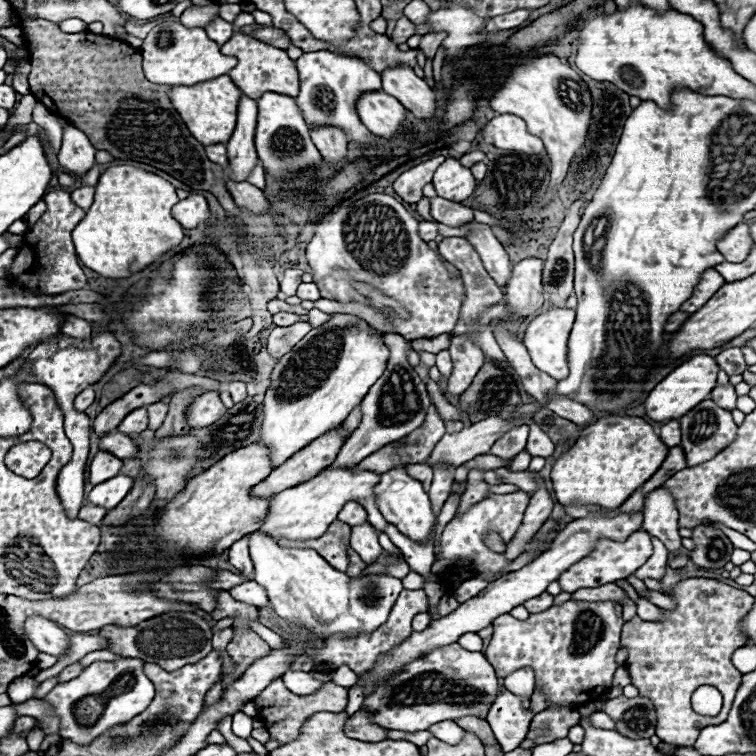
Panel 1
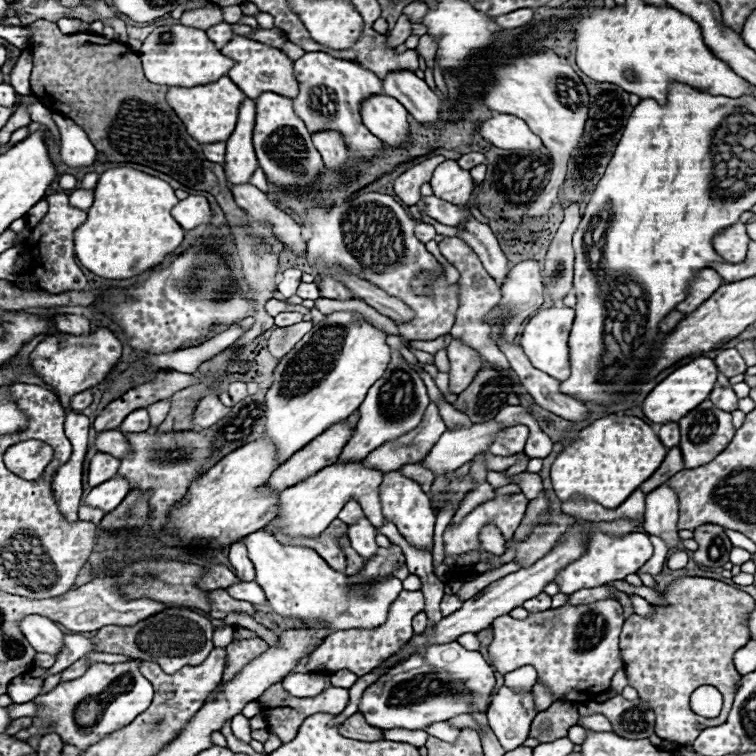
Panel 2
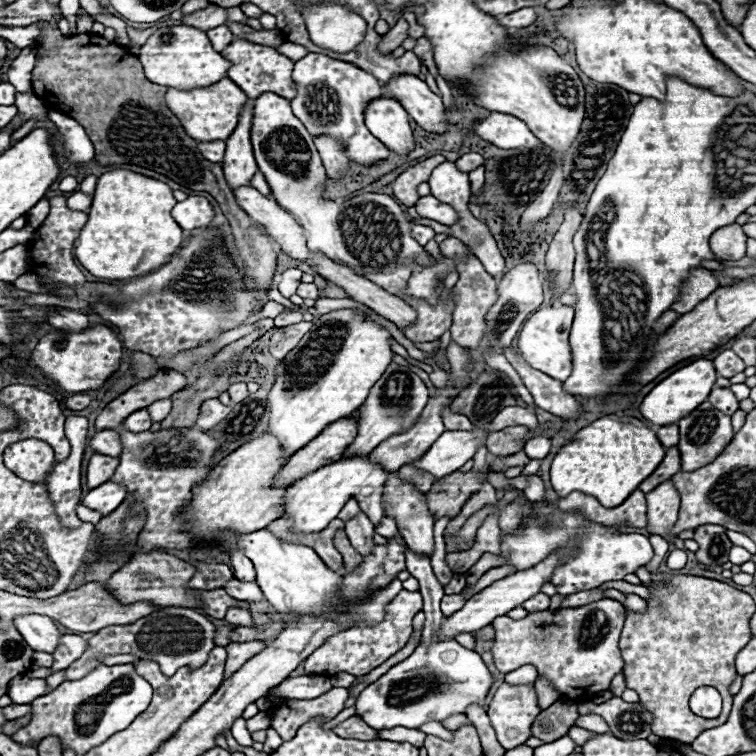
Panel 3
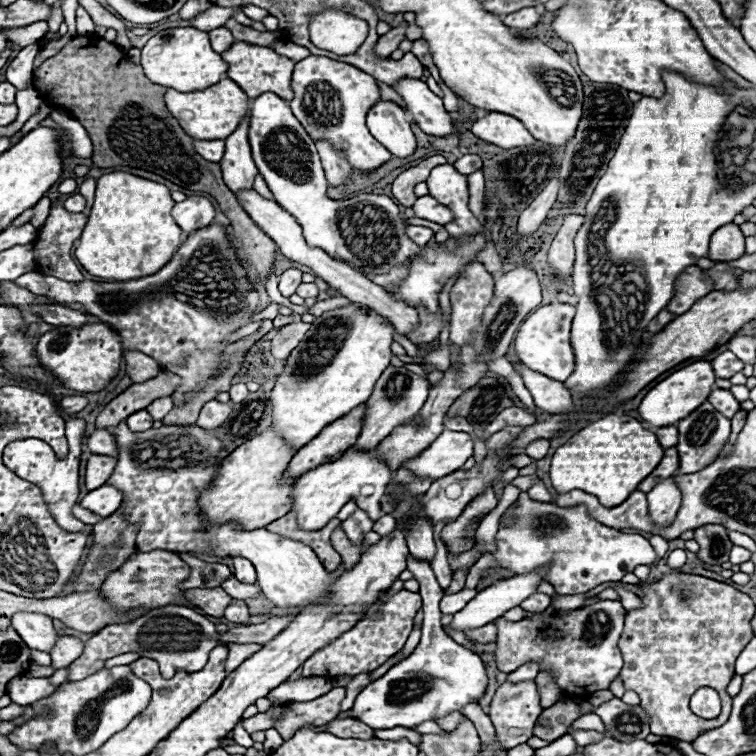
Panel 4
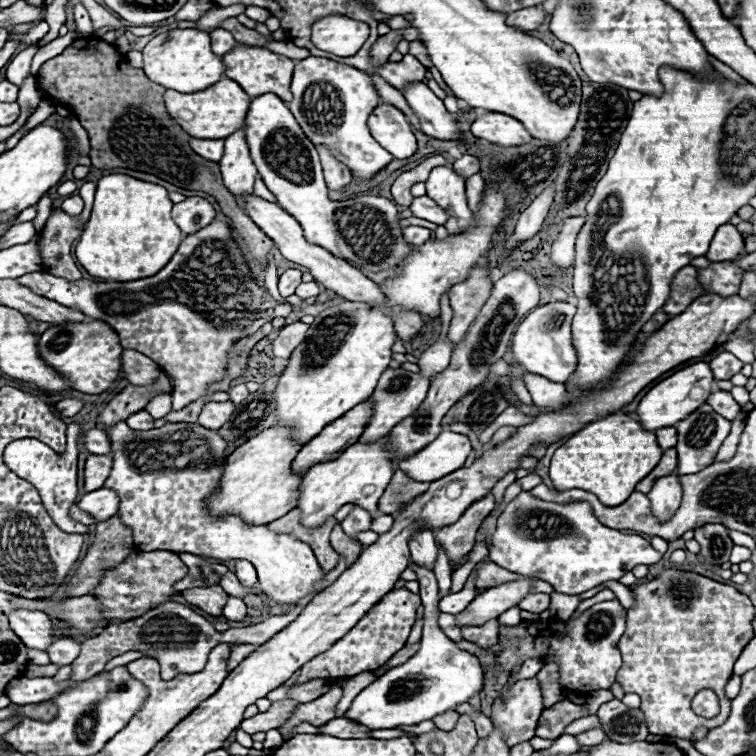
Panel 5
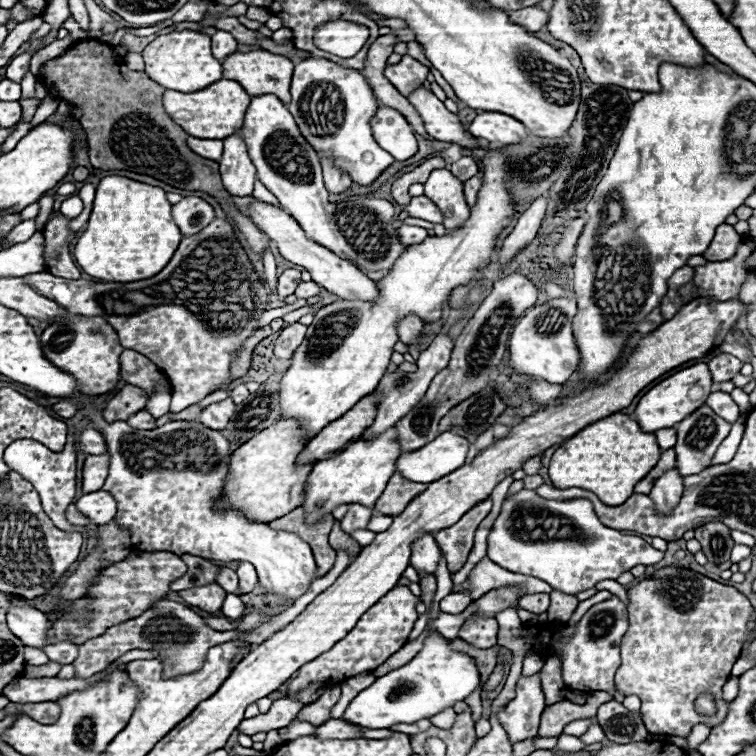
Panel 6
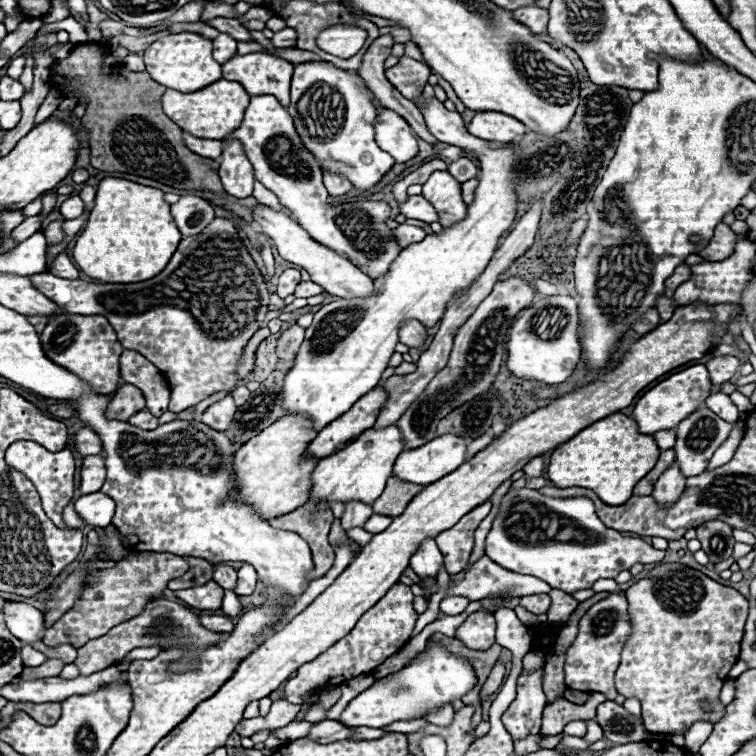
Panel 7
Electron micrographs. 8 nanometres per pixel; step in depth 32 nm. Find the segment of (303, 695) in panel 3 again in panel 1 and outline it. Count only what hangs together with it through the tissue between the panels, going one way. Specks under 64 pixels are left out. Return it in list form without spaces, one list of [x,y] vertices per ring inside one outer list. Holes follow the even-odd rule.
[[[288,670],[284,676],[282,676],[284,686],[296,694],[296,696],[310,696],[314,692],[318,692],[324,682],[312,678],[310,672],[296,672],[296,670]]]

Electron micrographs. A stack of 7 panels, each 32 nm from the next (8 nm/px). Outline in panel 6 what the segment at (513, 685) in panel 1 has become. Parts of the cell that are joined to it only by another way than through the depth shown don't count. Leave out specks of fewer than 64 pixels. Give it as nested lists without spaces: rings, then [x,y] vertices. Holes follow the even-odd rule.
[[[530,654],[530,656],[524,658],[524,670],[522,670],[522,676],[532,676],[532,674],[540,672],[542,666],[544,666],[544,656],[534,656],[534,654]]]

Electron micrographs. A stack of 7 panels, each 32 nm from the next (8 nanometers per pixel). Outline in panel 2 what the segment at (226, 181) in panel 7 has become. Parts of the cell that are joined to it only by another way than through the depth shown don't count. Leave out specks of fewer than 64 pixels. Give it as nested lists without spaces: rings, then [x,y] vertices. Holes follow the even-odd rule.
[[[246,98],[240,106],[238,124],[232,132],[232,136],[226,140],[226,162],[224,172],[230,184],[248,182],[248,178],[254,174],[258,162],[252,146],[252,126],[256,116],[256,104],[254,100]]]

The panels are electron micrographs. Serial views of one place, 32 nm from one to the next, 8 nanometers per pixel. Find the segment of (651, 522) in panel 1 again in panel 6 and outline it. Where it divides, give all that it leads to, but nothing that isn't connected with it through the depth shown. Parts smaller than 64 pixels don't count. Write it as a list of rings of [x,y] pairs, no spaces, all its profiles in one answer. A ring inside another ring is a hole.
[[[672,468],[654,482],[650,498],[654,500],[656,510],[660,514],[668,514],[680,502],[682,490],[684,490],[684,480],[682,480],[680,472],[676,468]]]

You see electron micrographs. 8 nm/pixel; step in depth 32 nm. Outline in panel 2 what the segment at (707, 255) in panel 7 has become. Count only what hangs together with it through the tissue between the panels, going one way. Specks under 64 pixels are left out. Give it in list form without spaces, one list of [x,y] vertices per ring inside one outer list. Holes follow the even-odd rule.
[[[736,224],[736,226],[728,226],[728,230],[722,230],[720,234],[716,234],[716,238],[712,240],[712,246],[716,250],[716,254],[720,254],[726,262],[740,262],[746,258],[746,250],[748,250],[748,234],[744,224]]]

